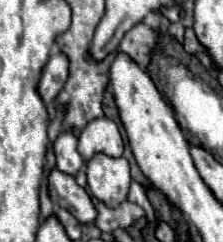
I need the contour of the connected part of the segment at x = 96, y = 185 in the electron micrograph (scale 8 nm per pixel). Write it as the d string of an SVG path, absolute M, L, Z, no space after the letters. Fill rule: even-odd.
M97 154L87 162L87 186L105 206L117 208L127 198L129 184L129 162L123 156L111 158L107 154Z

